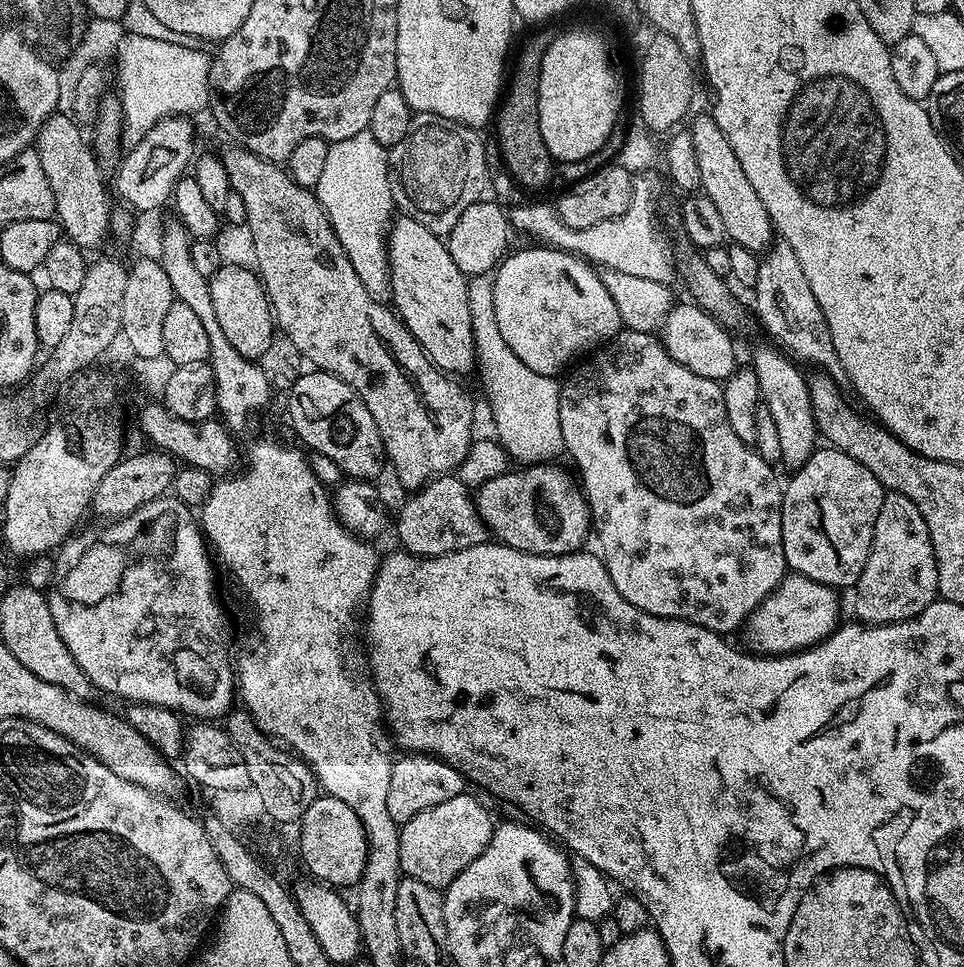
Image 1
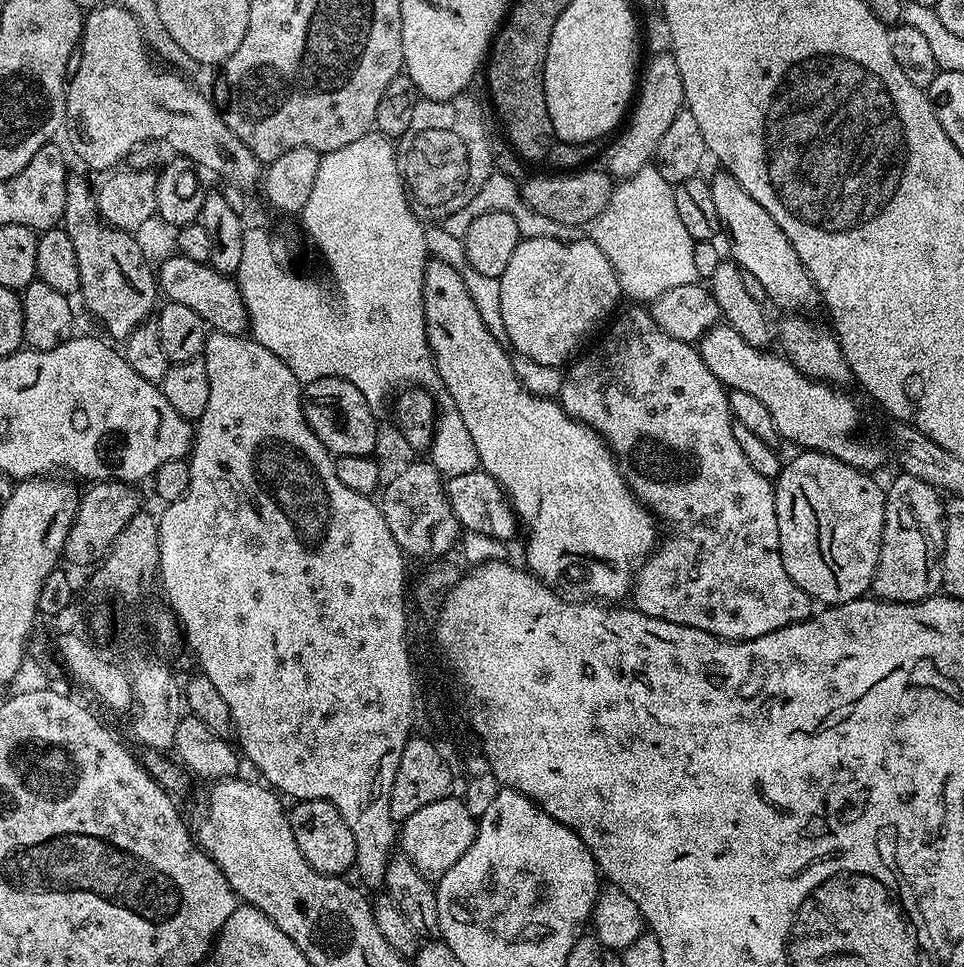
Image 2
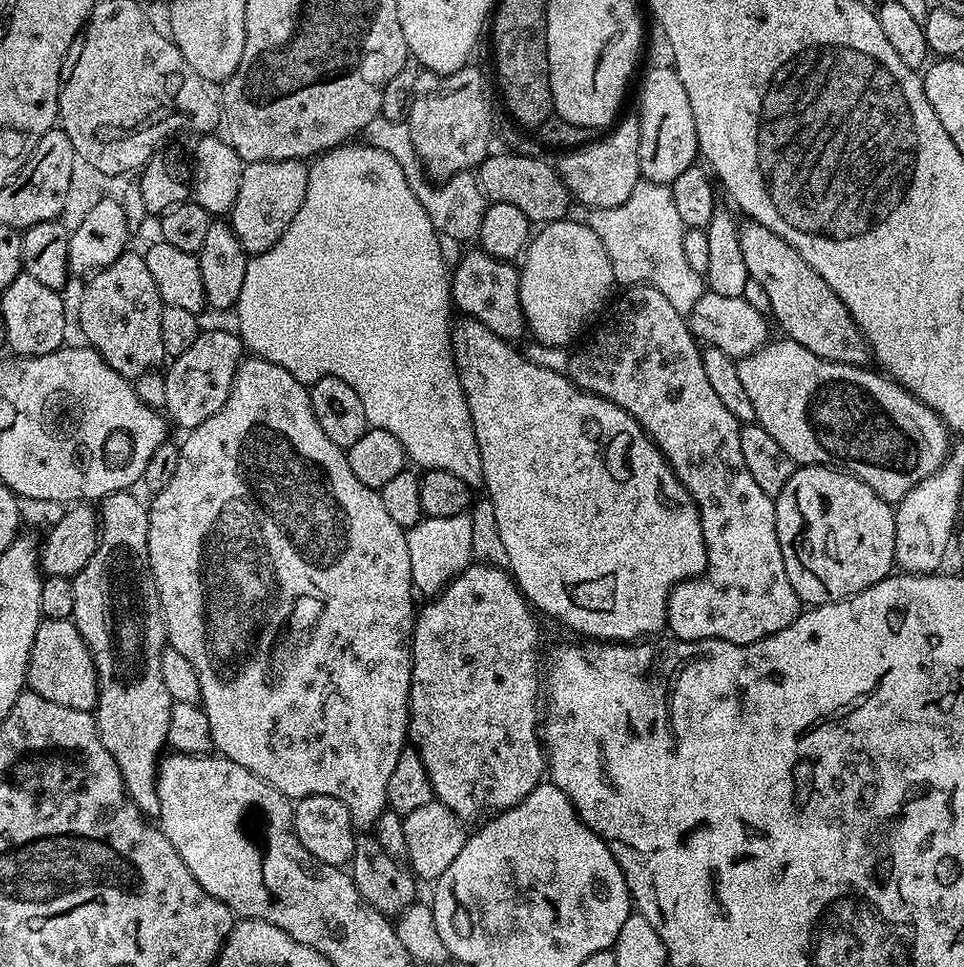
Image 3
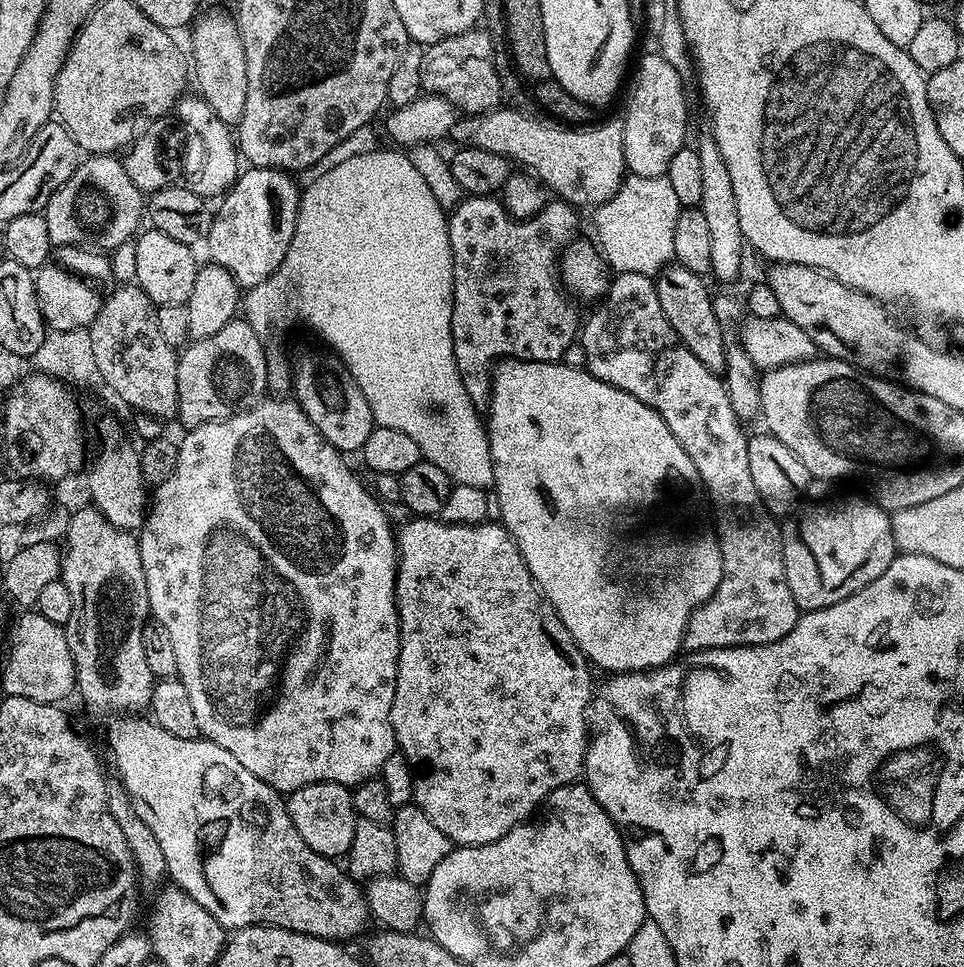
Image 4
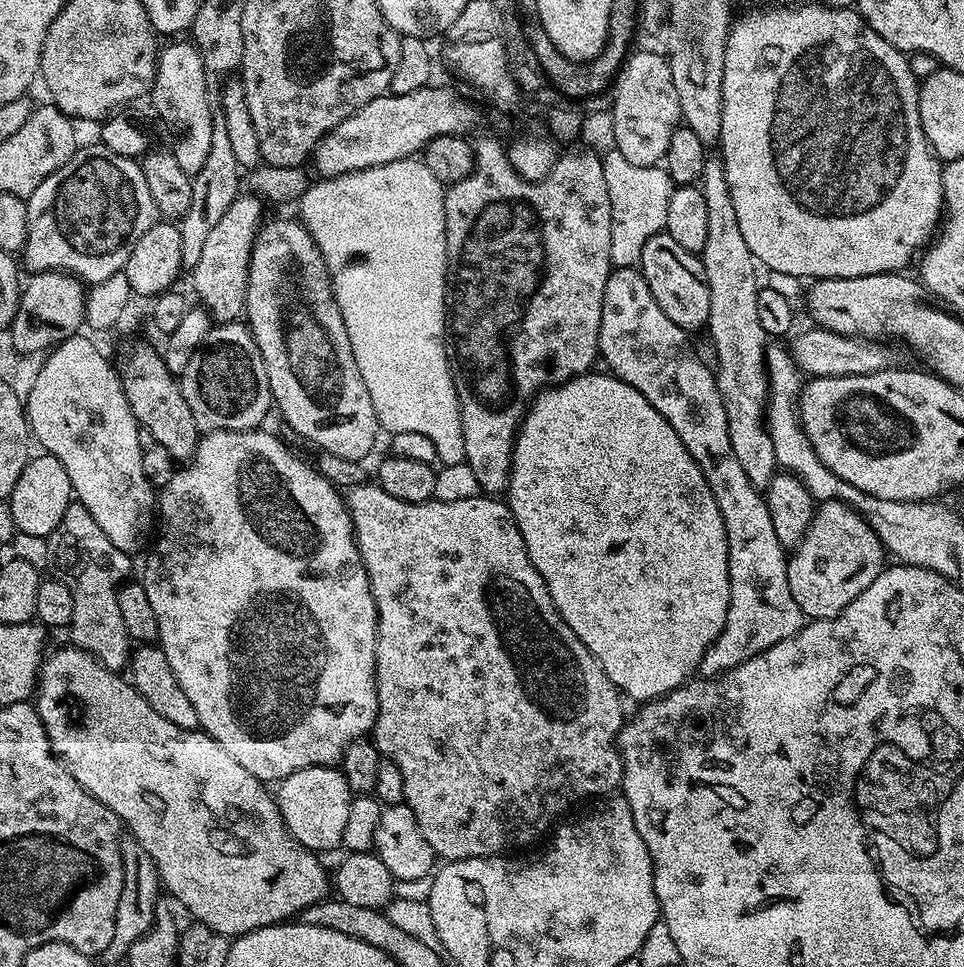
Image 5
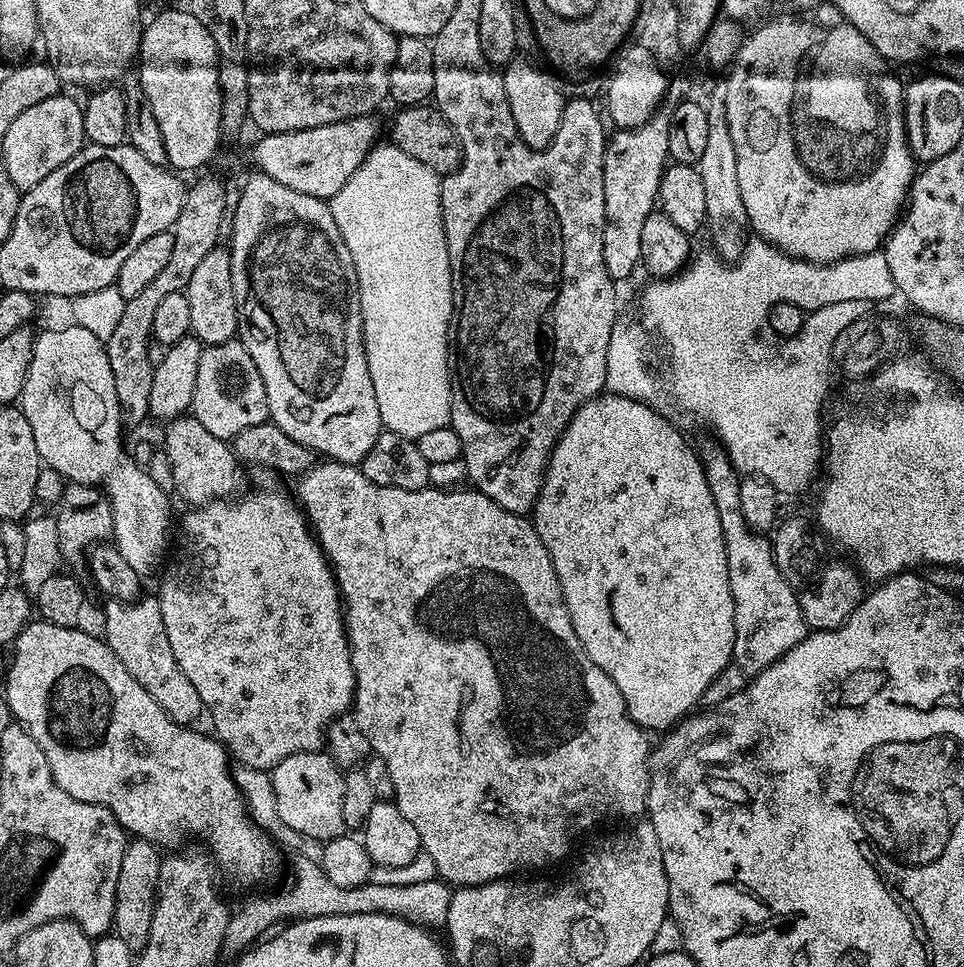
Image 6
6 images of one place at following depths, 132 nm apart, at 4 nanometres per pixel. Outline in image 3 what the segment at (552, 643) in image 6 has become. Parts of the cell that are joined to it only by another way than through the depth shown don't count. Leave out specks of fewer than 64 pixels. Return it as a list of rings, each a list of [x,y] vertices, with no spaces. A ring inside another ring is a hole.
[[[470,563],[462,573],[448,581],[448,584],[439,591],[435,598],[429,599],[427,602],[429,604],[421,612],[419,609],[415,613],[414,623],[412,625],[412,681],[410,682],[410,690],[408,691],[408,740],[410,741],[411,747],[415,748],[416,753],[422,758],[422,766],[426,766],[426,774],[432,783],[433,797],[439,800],[440,803],[446,805],[460,820],[465,822],[476,820],[475,822],[480,822],[489,814],[502,813],[507,808],[513,808],[515,804],[522,802],[522,798],[526,798],[526,794],[533,792],[546,776],[546,752],[542,747],[542,652],[540,656],[540,624],[536,621],[538,619],[537,613],[534,611],[532,605],[529,604],[528,599],[521,594],[520,588],[516,585],[516,581],[513,580],[511,572],[505,570],[503,567],[497,566],[495,563]]]

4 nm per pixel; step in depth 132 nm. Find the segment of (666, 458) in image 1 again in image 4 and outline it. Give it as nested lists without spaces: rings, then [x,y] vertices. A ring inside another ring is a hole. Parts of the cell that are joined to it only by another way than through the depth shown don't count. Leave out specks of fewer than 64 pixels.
[[[629,272],[613,275],[607,292],[593,308],[596,309],[589,316],[587,313],[578,336],[578,343],[586,350],[584,368],[594,378],[618,390],[626,390],[626,394],[634,394],[638,402],[656,409],[666,426],[670,426],[674,438],[682,442],[682,450],[690,454],[690,462],[694,462],[698,470],[714,517],[714,531],[720,541],[724,577],[722,582],[718,582],[718,590],[714,590],[712,597],[693,610],[684,631],[683,651],[690,653],[715,648],[745,648],[748,644],[769,644],[782,639],[790,634],[802,613],[796,607],[794,594],[790,594],[790,586],[786,582],[781,525],[777,517],[771,516],[766,510],[762,498],[758,498],[758,489],[750,475],[750,461],[746,454],[748,436],[740,429],[743,428],[742,421],[730,406],[723,379],[717,373],[706,370],[706,366],[702,366],[702,362],[698,362],[698,358],[694,358],[694,354],[690,354],[690,350],[681,342],[674,326],[666,322],[653,277]]]

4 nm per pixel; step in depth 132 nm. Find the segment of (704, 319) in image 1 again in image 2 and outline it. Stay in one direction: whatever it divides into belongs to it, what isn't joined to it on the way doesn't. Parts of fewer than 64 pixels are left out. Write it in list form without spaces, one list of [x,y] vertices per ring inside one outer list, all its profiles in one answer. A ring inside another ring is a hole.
[[[723,322],[717,323],[700,339],[698,351],[706,366],[710,366],[710,374],[714,374],[725,388],[754,394],[754,398],[770,410],[781,441],[789,440],[800,450],[824,452],[869,474],[883,466],[886,440],[881,429],[879,432],[864,417],[863,410],[844,393],[847,391],[843,387],[810,379],[799,372],[787,356],[750,346],[738,330]]]

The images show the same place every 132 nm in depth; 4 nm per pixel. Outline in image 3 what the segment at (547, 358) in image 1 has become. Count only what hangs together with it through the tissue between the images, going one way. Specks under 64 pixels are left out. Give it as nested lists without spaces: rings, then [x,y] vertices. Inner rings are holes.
[[[573,218],[556,220],[545,224],[540,232],[531,237],[527,248],[522,253],[520,273],[520,309],[524,315],[527,331],[532,332],[531,339],[538,344],[568,348],[571,340],[584,328],[584,323],[603,306],[609,303],[613,295],[612,288],[616,284],[614,270],[610,266],[610,258],[606,246],[602,246],[602,238],[598,238],[595,227],[591,223],[579,224]]]

